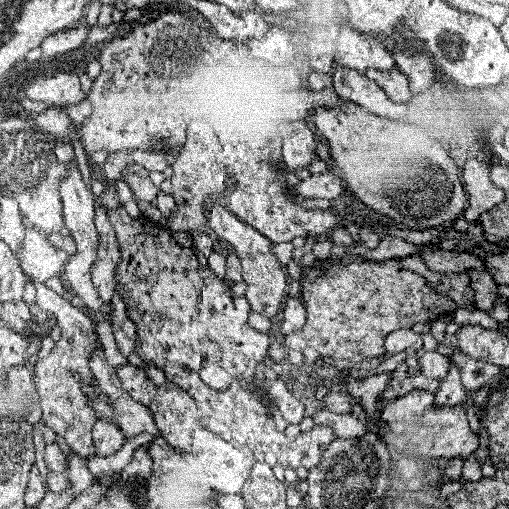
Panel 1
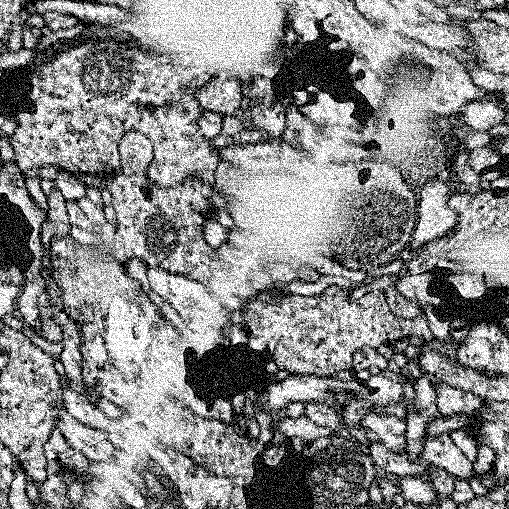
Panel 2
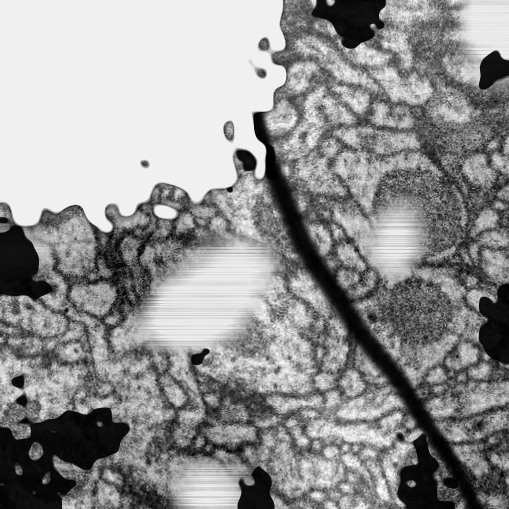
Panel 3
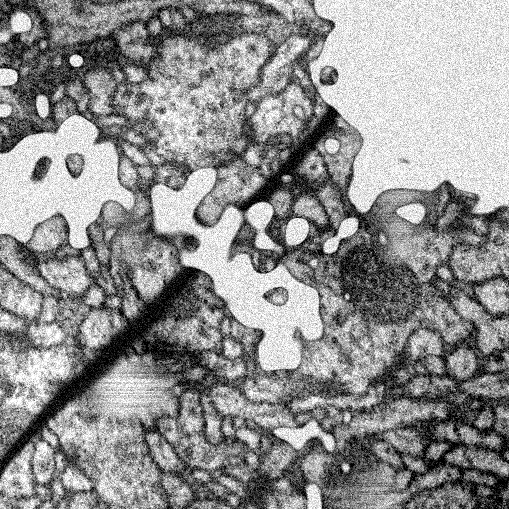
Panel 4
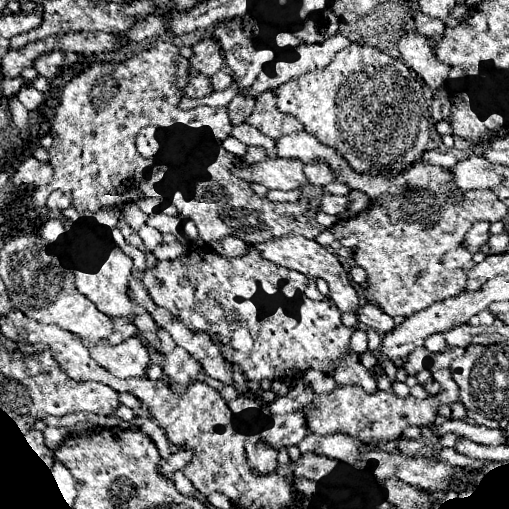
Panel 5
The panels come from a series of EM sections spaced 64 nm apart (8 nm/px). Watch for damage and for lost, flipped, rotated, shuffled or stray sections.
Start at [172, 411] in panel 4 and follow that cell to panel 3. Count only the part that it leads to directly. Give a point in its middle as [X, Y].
[234, 435]

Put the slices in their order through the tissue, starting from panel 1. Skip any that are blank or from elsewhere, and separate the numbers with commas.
1, 2, 5, 3, 4

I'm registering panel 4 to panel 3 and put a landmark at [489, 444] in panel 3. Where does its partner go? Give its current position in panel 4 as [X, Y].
[442, 440]

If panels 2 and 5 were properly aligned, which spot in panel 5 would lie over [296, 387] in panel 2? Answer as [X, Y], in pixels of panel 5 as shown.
[419, 322]

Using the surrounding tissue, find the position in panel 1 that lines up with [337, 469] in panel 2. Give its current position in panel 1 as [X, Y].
[359, 464]

